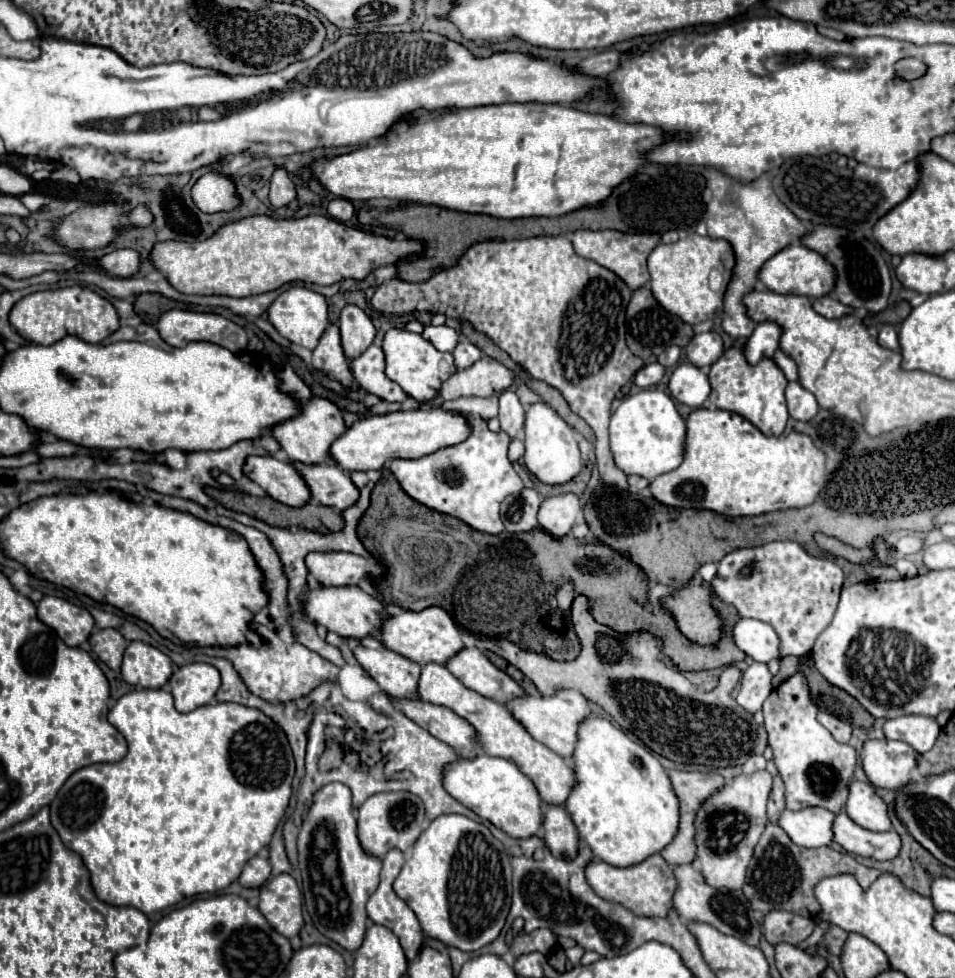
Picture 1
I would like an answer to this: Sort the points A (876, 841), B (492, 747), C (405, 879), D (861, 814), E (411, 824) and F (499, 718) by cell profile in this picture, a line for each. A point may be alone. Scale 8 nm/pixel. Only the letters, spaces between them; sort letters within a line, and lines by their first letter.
A
B F
C
D
E

